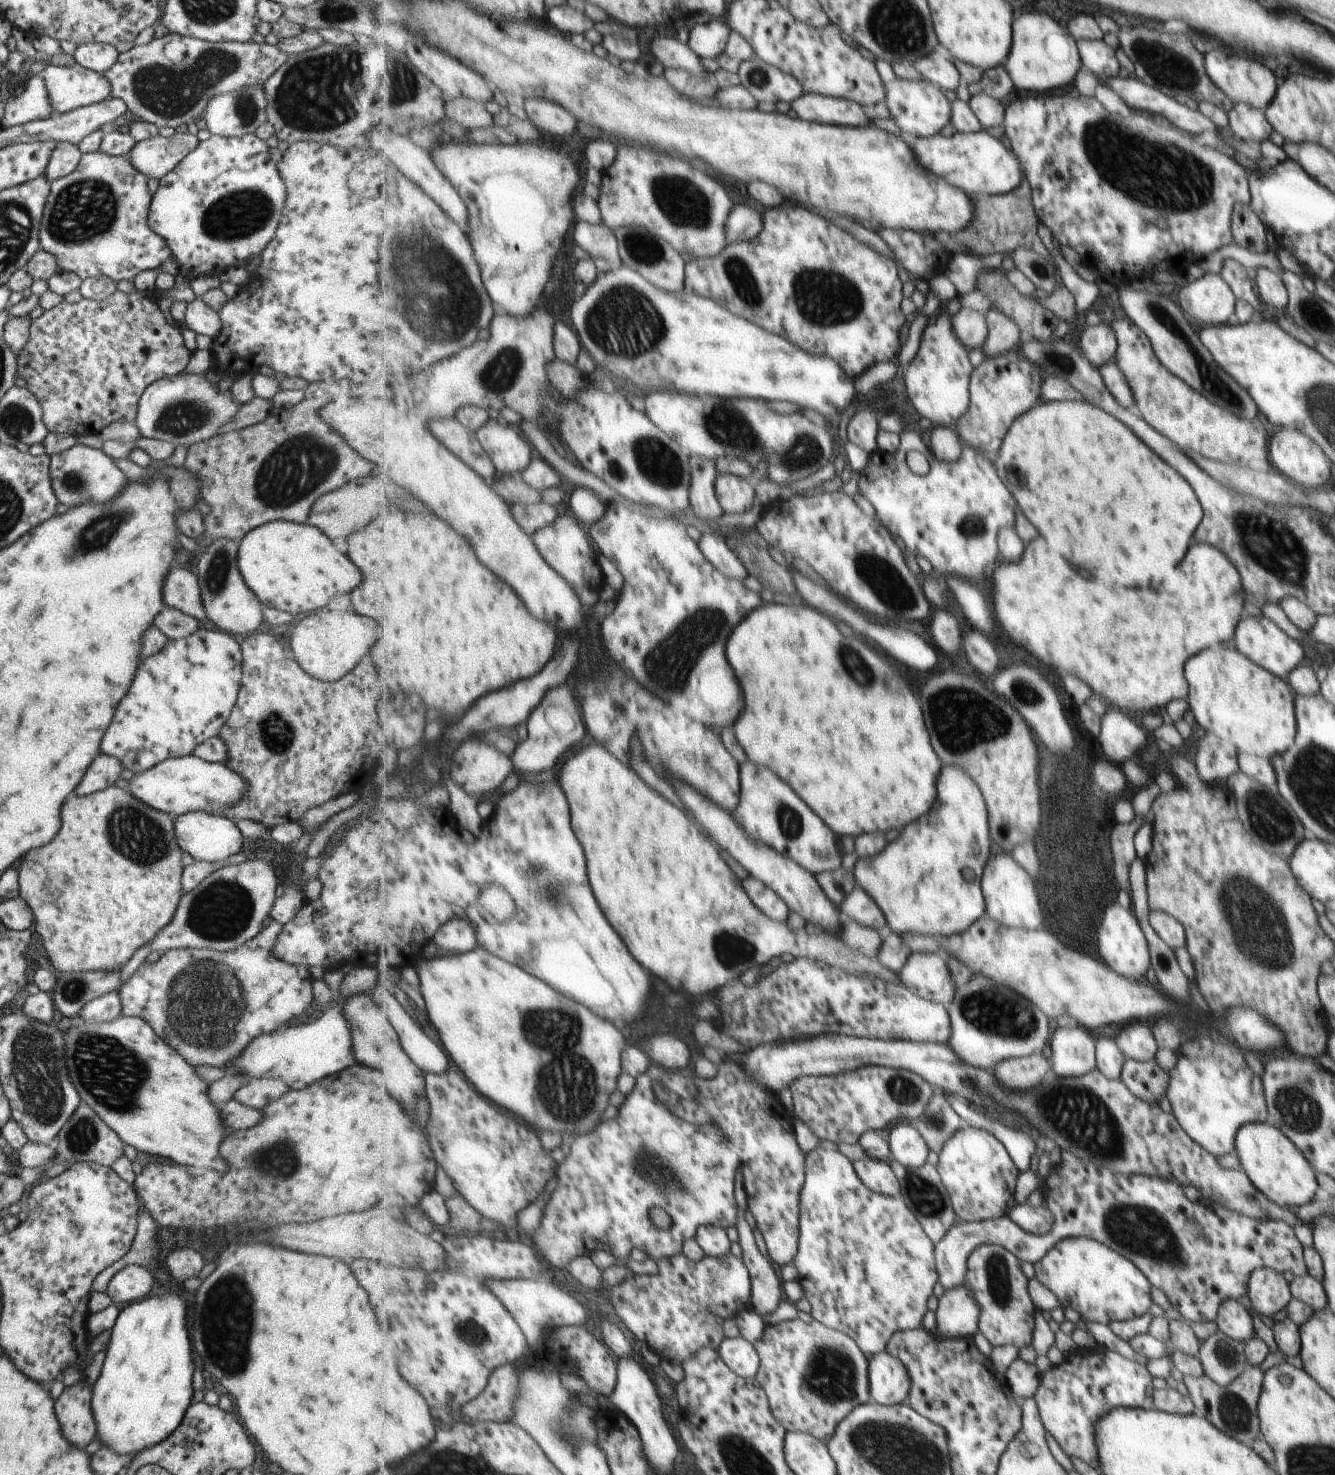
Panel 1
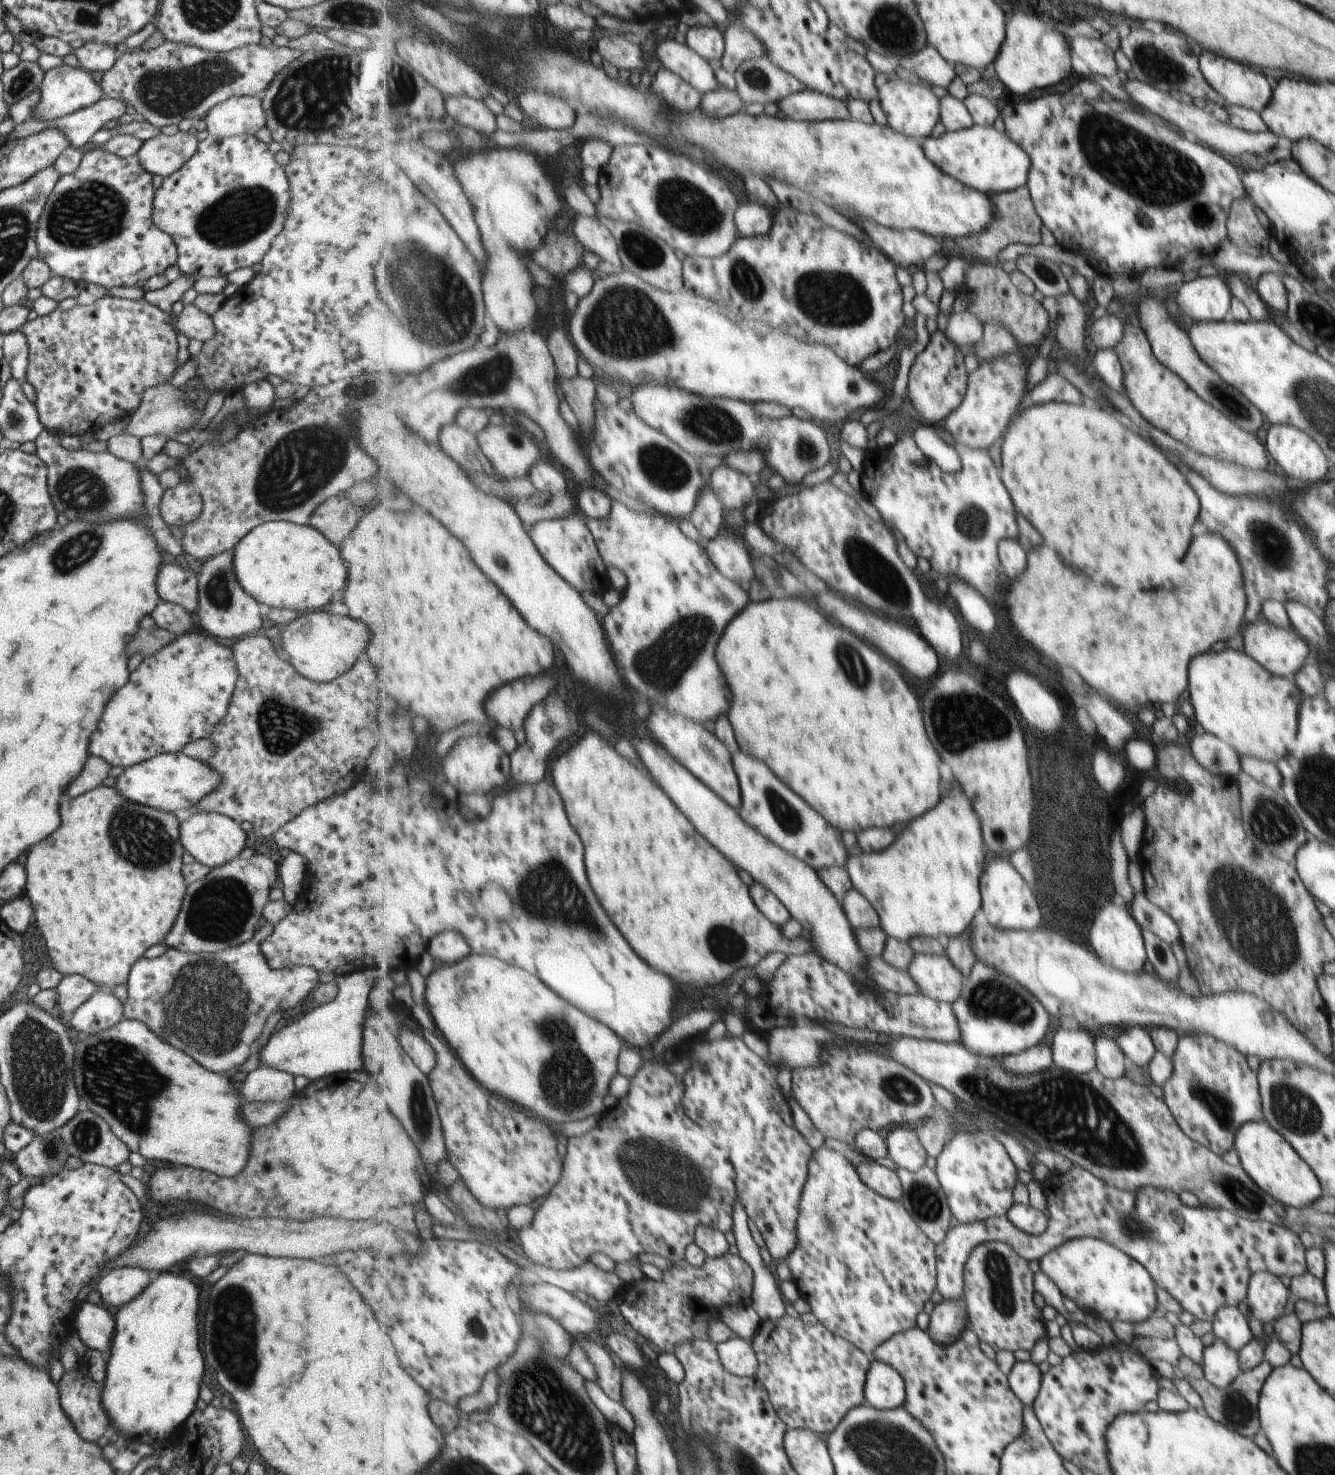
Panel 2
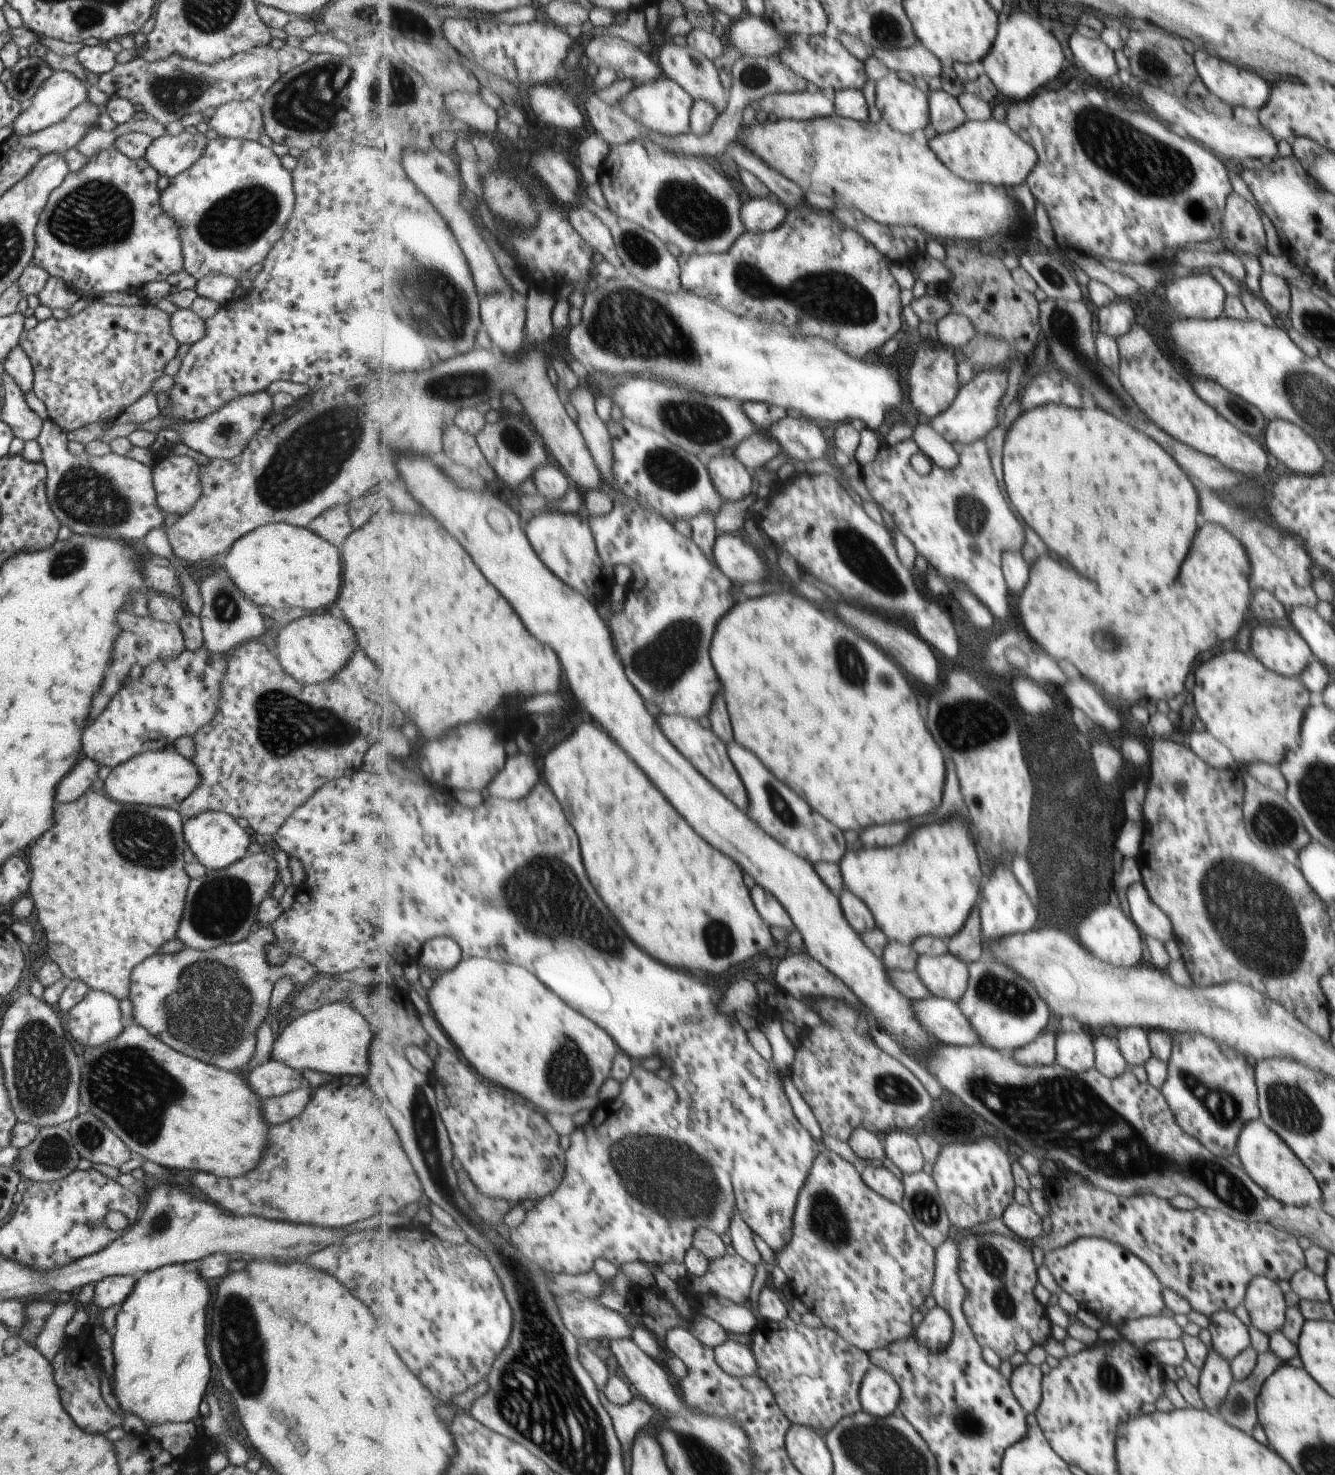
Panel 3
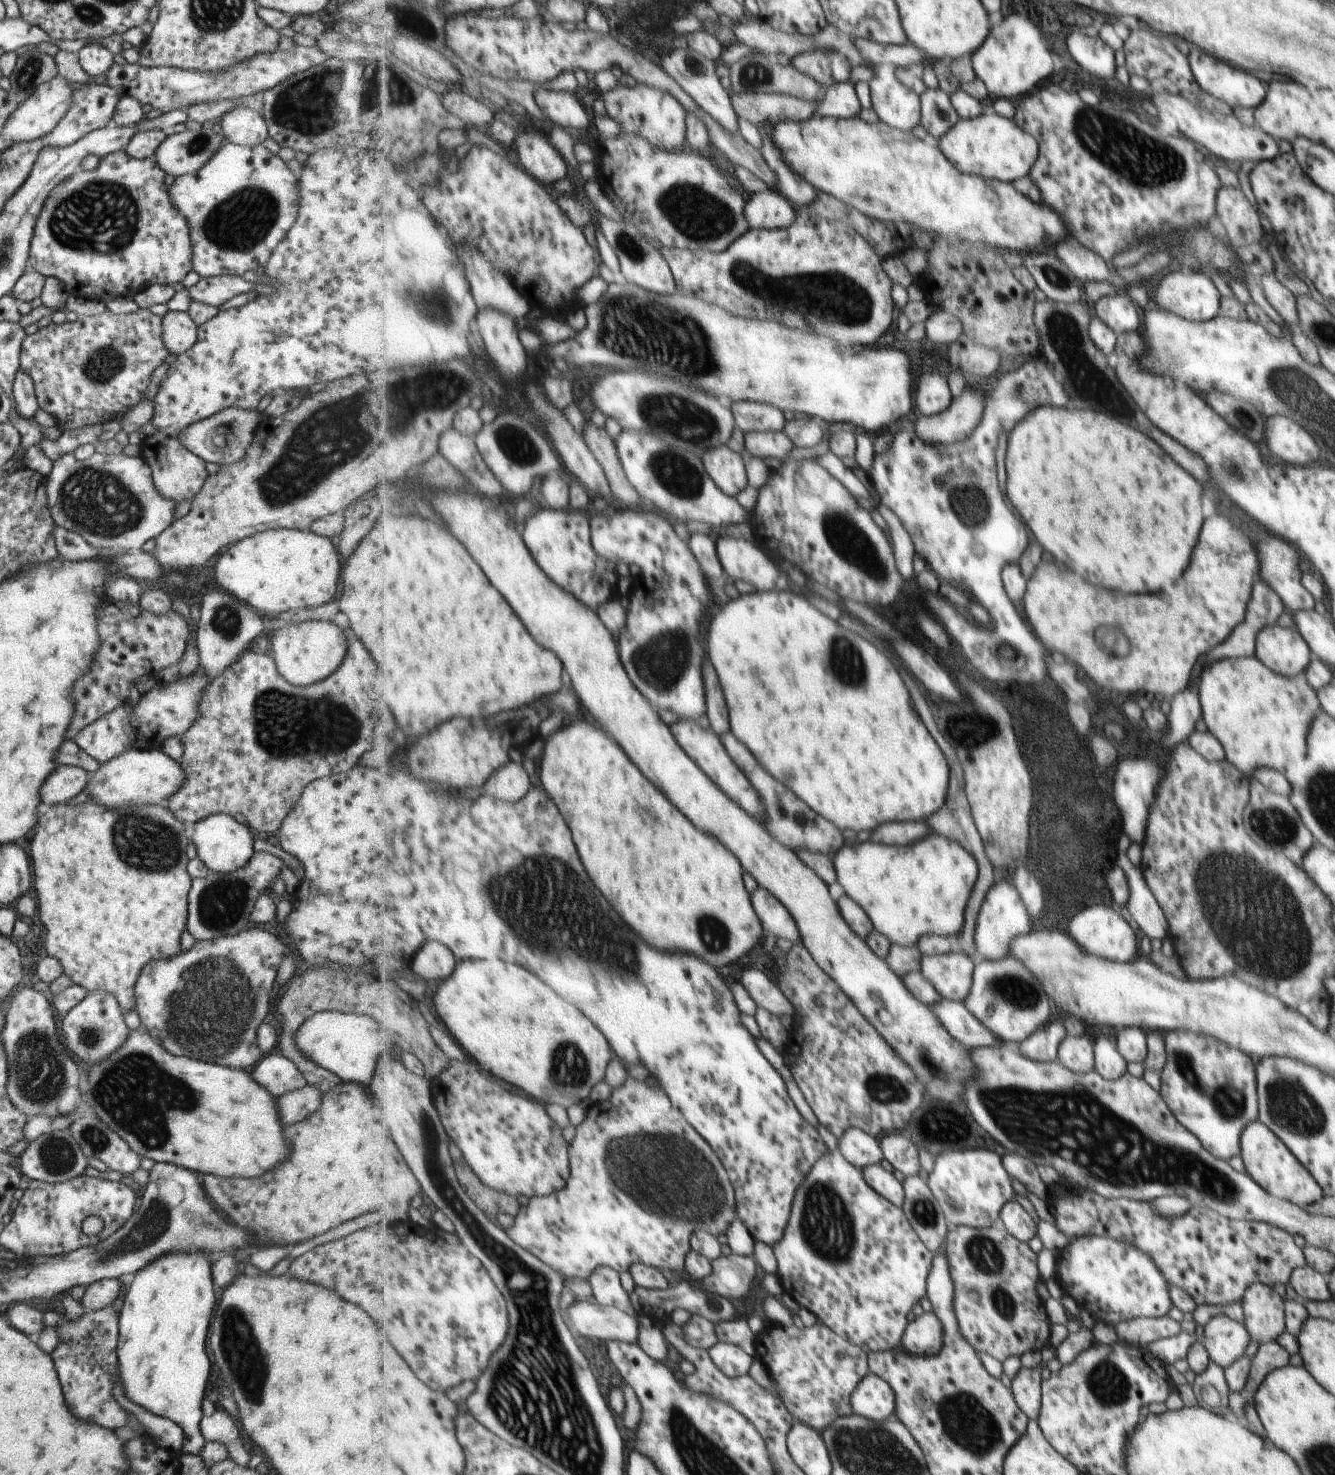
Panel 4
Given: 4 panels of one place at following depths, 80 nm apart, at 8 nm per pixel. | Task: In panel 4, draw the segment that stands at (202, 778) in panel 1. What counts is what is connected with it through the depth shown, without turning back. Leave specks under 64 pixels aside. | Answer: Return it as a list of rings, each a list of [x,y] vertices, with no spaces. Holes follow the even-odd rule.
[[[156,749],[123,750],[109,762],[99,764],[97,771],[89,774],[87,788],[89,802],[113,808],[162,804],[183,784],[183,770],[169,756]]]

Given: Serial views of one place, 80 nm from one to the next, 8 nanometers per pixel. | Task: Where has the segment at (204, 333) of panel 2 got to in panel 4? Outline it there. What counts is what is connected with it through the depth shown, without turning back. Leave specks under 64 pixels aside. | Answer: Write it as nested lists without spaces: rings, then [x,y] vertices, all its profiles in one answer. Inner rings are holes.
[[[168,311],[161,318],[163,348],[175,356],[183,354],[195,343],[197,328],[186,312]]]

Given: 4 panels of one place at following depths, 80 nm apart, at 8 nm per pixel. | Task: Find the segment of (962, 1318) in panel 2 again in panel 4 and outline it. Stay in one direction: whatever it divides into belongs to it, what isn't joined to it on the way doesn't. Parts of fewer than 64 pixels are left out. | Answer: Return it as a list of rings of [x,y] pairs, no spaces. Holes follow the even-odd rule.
[[[933,1311],[917,1317],[907,1326],[905,1336],[897,1348],[913,1356],[939,1354],[943,1350],[943,1336],[945,1336],[945,1328],[941,1324],[943,1322]]]

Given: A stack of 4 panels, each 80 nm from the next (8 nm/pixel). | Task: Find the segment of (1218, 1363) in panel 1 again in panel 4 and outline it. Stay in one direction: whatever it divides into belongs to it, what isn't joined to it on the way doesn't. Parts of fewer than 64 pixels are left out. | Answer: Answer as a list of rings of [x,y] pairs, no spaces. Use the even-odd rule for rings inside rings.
[[[1209,1362],[1203,1372],[1194,1376],[1191,1390],[1198,1406],[1208,1408],[1217,1415],[1229,1415],[1228,1388],[1223,1369]]]

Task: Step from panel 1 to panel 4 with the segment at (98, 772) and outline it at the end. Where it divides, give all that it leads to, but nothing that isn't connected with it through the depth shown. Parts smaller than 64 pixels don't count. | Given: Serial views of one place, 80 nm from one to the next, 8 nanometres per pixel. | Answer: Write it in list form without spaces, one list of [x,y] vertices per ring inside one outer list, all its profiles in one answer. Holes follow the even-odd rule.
[[[56,766],[47,782],[41,786],[43,802],[57,805],[71,800],[85,788],[89,774],[75,766]]]

